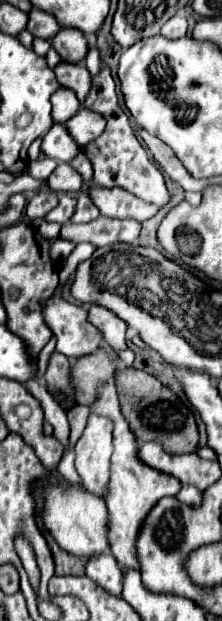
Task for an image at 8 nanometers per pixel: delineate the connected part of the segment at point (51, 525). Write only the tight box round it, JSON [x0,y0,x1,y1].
[44,485,108,559]

